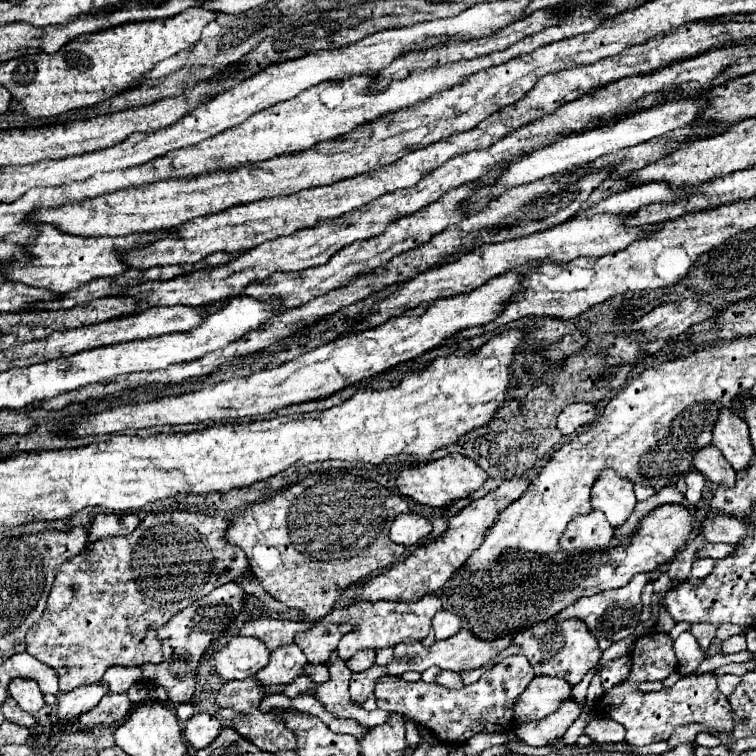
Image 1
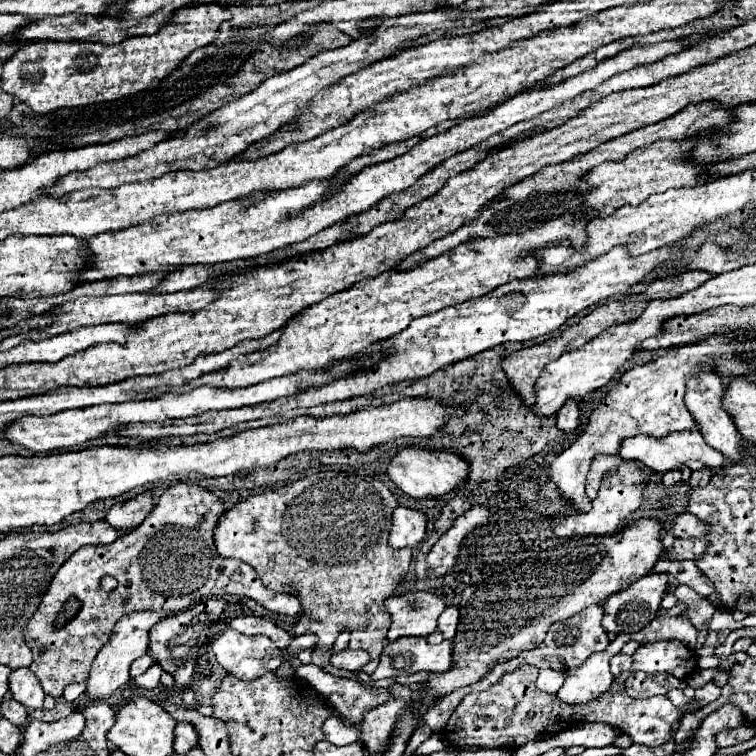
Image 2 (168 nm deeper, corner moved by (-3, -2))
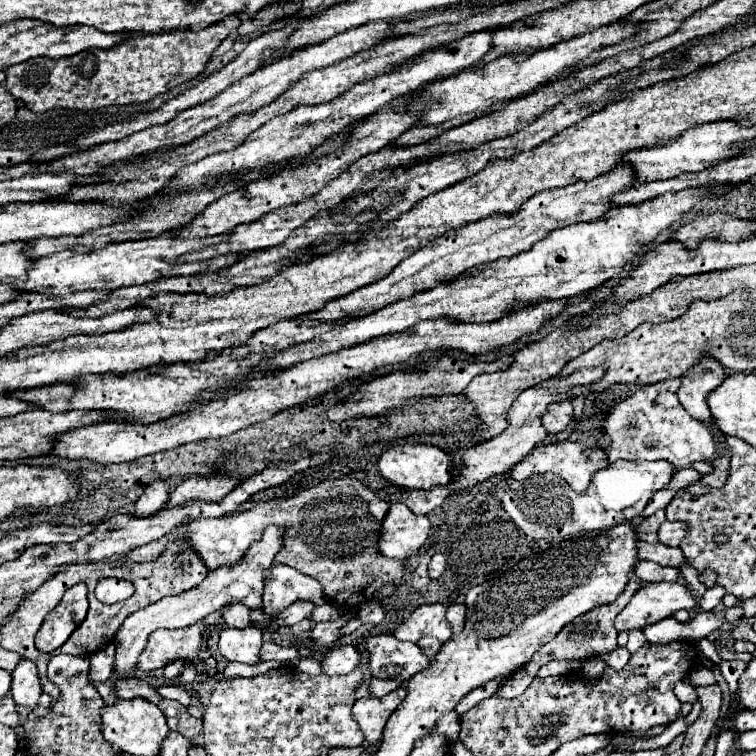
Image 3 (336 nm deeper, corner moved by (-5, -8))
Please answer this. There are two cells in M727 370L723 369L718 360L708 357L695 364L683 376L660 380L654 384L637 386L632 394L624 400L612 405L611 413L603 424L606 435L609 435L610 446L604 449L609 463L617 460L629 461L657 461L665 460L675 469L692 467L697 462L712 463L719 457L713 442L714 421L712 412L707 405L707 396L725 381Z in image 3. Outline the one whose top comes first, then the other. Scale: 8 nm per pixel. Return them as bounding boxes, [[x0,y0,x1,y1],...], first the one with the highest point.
[[677,357,727,429],[603,377,720,469]]

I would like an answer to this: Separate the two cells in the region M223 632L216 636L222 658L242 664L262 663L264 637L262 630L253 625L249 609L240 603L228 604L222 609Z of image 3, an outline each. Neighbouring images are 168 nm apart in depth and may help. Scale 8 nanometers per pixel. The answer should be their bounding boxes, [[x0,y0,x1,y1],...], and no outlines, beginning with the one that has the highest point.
[[222,603,253,629],[216,625,264,664]]

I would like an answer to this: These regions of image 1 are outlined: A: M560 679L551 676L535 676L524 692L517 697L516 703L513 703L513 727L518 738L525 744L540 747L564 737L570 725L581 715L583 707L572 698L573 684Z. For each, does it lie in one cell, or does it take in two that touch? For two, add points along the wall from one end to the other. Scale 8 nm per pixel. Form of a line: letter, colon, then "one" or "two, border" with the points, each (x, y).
A: two, border (571, 699), (568, 699), (557, 710), (541, 719), (535, 722), (524, 723), (514, 728)

